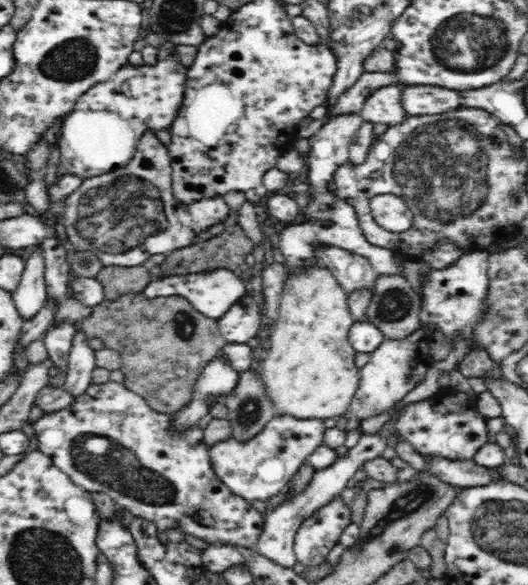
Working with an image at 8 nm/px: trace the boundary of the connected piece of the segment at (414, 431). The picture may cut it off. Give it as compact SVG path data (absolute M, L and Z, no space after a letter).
M453 389L451 393L439 390L431 397L405 406L392 430L403 436L422 456L440 456L449 460L469 460L489 440L487 417L476 409L474 401L469 399L467 393Z

